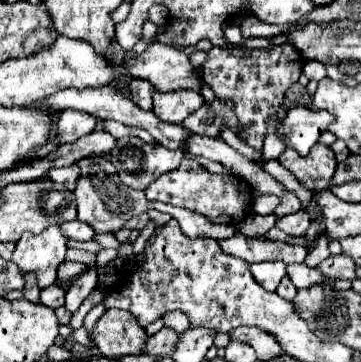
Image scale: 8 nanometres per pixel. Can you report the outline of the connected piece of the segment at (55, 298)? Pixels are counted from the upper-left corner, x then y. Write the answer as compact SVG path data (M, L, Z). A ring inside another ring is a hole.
M54 283L48 289L42 289L40 293L40 303L44 303L46 307L62 307L64 305L64 297L66 297L66 289L60 283Z

